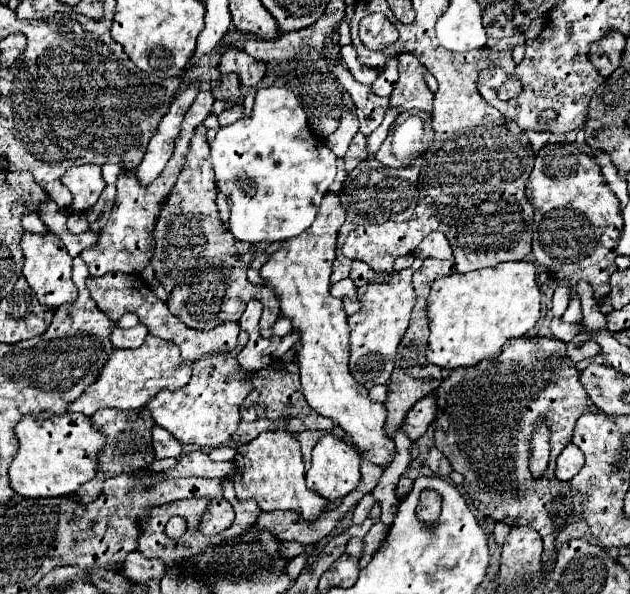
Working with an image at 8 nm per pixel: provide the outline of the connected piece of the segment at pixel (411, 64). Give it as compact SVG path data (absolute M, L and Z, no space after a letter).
M412 54L398 56L398 72L400 80L390 94L390 106L400 106L402 110L426 110L432 114L432 100L434 92L426 84L428 70L414 58Z

